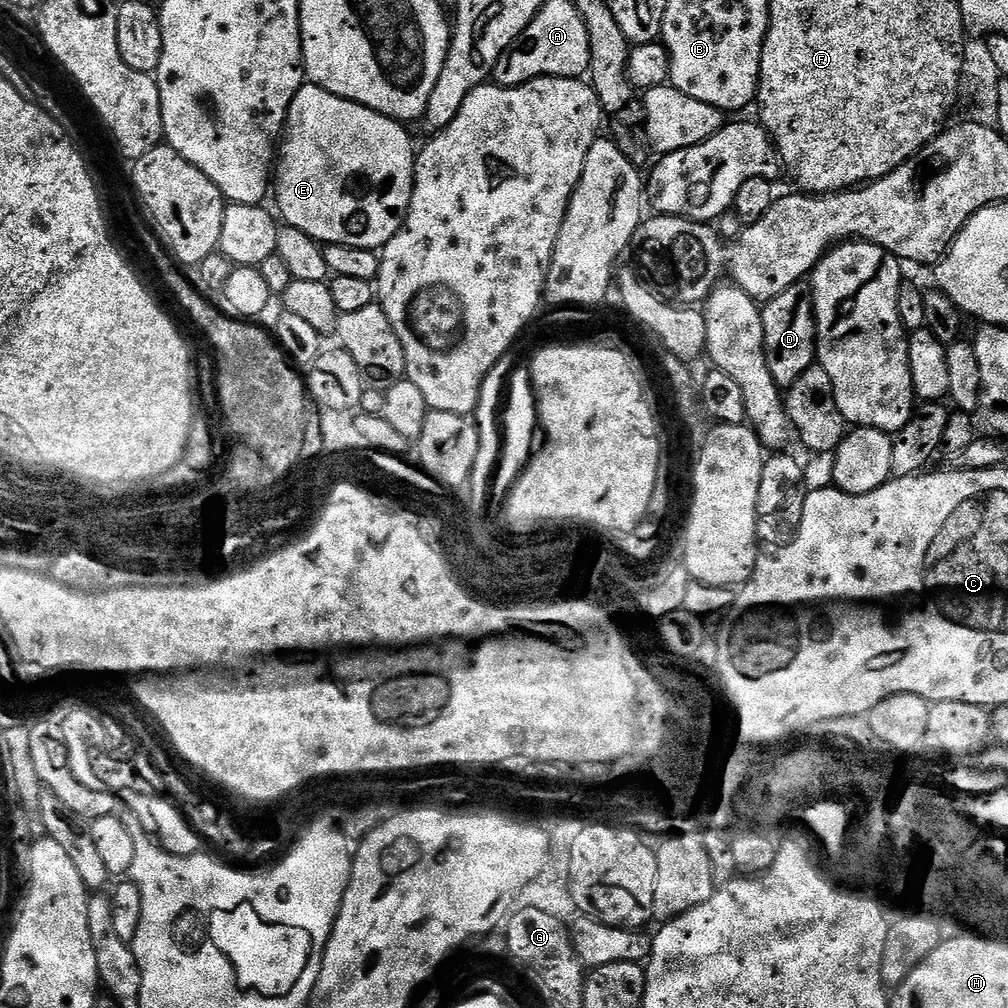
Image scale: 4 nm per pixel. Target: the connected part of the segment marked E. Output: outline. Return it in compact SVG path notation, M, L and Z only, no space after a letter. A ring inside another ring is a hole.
M304 83L298 94L294 94L274 164L274 196L276 192L279 219L321 245L383 249L404 225L414 186L417 149L412 148L412 140L404 128L407 127L401 121L330 94L314 83Z

